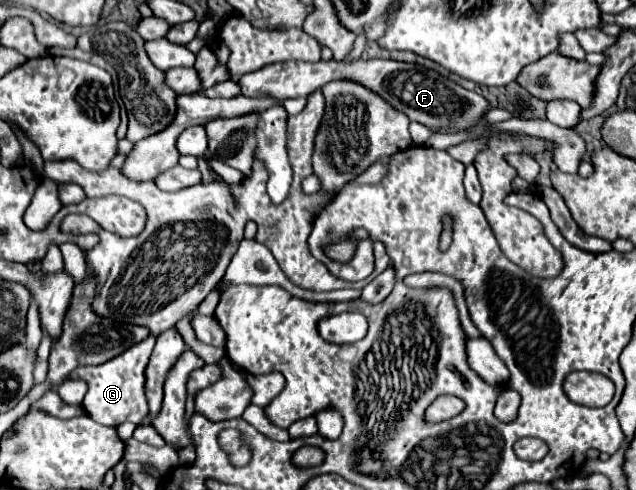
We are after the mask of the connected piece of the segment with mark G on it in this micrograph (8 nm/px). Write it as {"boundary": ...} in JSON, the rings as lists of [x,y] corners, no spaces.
{"boundary":[[[151,334],[147,340],[143,340],[137,346],[131,346],[123,354],[115,356],[113,360],[99,364],[99,366],[81,366],[71,372],[69,380],[83,380],[87,382],[87,394],[83,400],[83,410],[87,416],[91,416],[95,422],[117,428],[123,422],[139,424],[149,408],[145,398],[145,366],[149,362],[149,356],[155,346],[155,336]]]}

